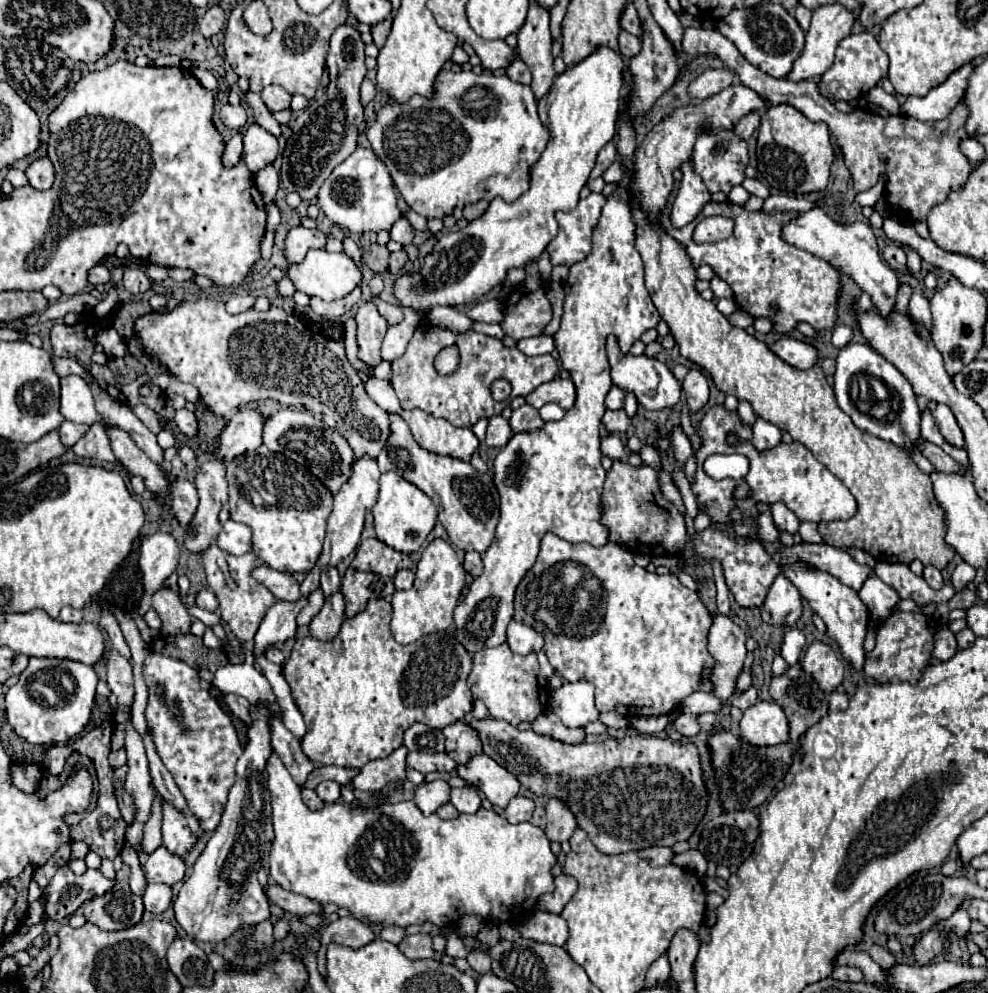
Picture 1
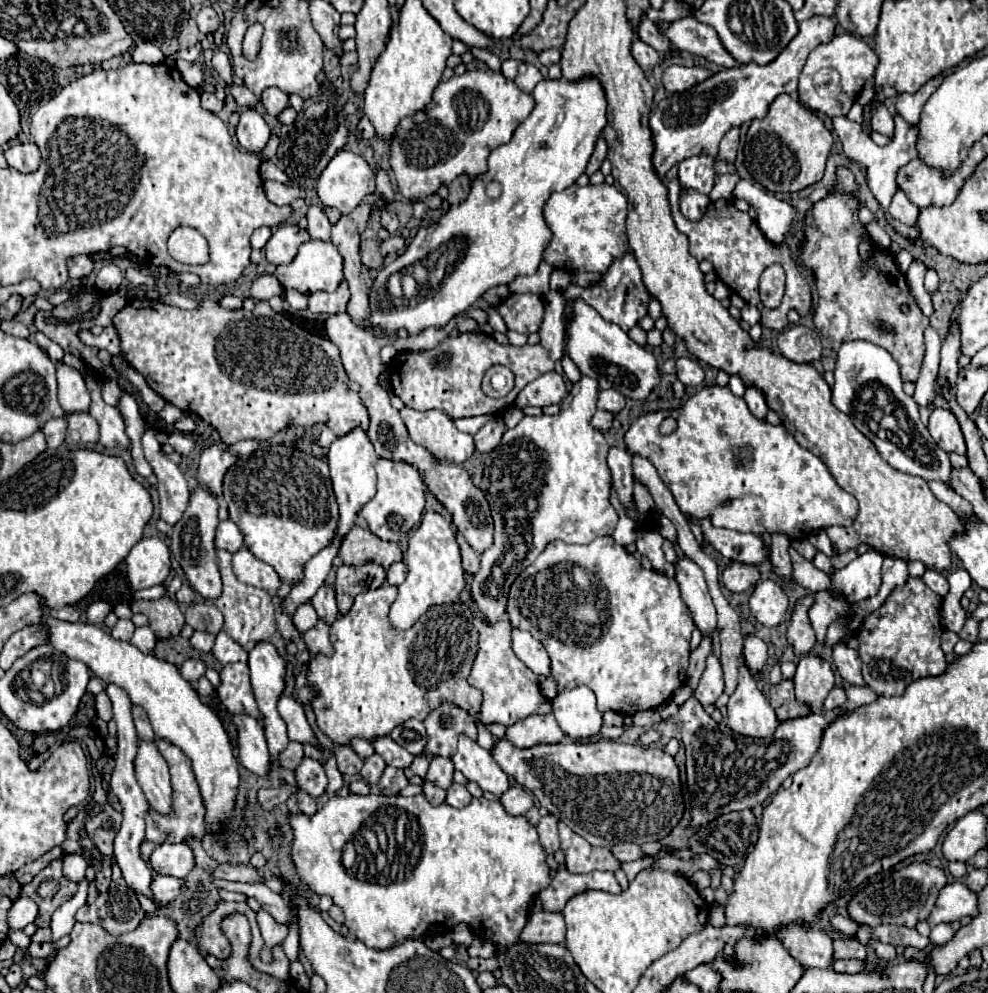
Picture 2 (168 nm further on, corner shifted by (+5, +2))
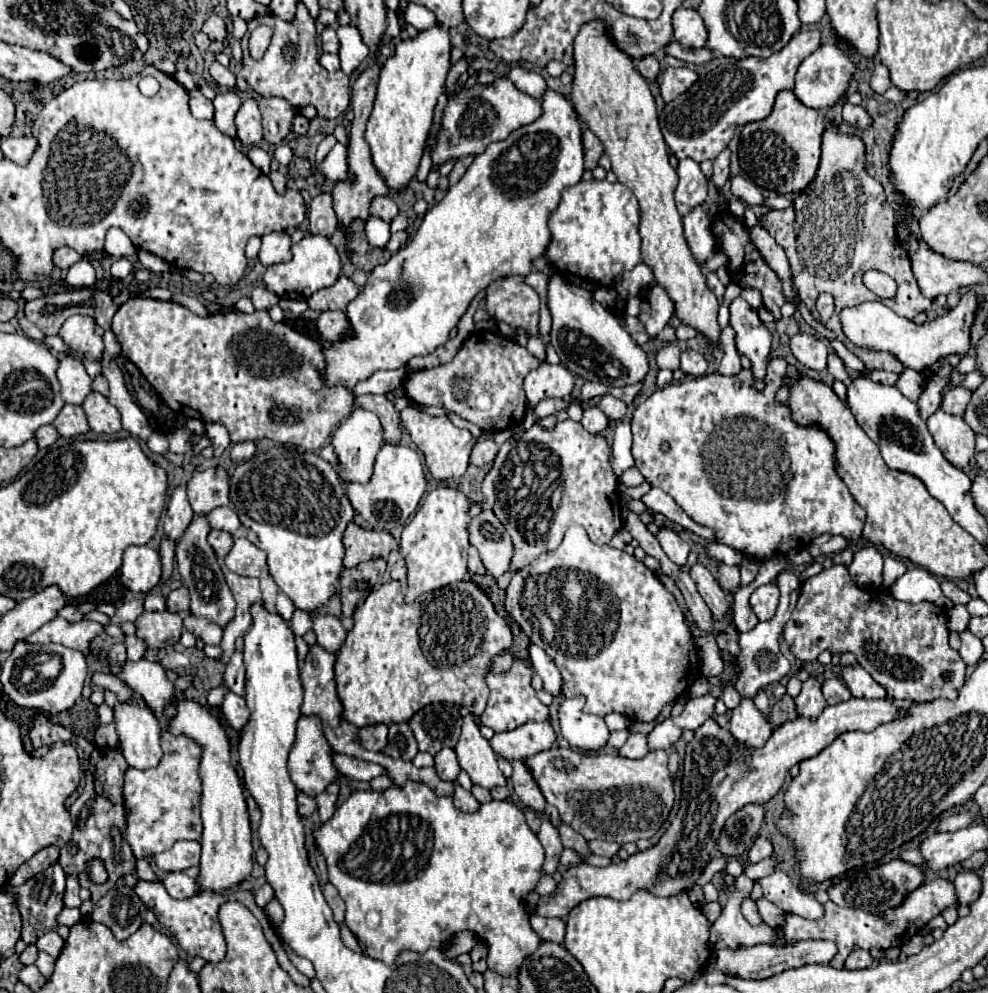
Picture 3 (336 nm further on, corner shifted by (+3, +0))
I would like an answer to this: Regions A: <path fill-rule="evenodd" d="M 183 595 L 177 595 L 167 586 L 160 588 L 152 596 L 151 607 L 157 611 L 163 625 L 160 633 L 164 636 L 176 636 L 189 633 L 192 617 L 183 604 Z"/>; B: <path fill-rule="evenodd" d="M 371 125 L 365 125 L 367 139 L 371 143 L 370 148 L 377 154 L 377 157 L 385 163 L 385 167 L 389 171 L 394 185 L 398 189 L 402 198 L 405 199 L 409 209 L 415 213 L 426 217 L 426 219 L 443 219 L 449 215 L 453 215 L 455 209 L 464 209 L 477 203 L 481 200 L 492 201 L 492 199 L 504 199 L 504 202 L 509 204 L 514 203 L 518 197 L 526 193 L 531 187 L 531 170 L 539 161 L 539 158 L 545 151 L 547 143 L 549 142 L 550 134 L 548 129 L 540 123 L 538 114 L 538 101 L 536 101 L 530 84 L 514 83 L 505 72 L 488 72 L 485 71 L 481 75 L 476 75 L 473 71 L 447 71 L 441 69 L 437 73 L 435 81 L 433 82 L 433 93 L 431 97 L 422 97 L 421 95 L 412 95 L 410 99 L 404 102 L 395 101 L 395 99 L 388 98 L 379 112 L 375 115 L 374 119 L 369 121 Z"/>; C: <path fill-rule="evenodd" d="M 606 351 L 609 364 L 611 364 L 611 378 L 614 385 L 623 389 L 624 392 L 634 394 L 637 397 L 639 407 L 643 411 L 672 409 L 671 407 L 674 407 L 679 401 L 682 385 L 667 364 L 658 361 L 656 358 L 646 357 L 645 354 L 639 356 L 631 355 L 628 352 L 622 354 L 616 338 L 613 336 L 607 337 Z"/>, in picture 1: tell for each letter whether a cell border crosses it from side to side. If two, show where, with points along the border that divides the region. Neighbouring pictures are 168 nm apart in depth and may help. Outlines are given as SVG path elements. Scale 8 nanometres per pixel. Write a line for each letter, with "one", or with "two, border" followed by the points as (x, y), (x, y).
A: one
B: one
C: one

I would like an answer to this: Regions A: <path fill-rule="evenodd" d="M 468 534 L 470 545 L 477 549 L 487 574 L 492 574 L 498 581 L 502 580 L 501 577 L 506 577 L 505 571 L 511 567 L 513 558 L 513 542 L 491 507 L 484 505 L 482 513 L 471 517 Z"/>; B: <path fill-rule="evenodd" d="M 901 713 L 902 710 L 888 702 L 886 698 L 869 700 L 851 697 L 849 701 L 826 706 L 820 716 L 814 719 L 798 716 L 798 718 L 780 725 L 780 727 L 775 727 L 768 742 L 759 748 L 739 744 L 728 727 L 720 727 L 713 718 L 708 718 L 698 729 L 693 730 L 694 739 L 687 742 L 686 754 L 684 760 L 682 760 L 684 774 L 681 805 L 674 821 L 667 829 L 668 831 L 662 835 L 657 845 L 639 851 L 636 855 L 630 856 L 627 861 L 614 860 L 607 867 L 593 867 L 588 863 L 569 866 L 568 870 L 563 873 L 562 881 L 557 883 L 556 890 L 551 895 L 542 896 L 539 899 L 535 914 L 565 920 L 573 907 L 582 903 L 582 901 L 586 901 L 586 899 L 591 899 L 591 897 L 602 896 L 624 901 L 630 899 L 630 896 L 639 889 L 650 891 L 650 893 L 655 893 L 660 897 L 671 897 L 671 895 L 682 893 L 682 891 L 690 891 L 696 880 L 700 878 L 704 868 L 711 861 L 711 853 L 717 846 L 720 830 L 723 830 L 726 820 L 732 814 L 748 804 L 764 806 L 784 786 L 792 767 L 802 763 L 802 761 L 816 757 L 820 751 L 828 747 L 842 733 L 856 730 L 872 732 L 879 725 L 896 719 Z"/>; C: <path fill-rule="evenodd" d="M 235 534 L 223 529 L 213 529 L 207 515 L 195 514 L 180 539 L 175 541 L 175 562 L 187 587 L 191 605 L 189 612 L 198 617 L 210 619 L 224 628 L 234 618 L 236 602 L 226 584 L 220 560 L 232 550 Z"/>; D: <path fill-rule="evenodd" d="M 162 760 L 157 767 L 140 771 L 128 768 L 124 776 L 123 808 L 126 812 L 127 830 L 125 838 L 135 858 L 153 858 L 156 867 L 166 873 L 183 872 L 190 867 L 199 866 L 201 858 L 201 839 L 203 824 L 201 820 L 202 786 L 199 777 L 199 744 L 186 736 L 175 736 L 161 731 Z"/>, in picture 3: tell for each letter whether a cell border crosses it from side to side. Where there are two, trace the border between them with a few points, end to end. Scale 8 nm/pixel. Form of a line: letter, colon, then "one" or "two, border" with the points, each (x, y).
A: one
B: one
C: two, border (212, 527), (207, 535), (207, 540), (212, 550), (221, 559)
D: two, border (200, 842), (198, 840), (179, 839), (170, 848), (156, 853), (153, 857)

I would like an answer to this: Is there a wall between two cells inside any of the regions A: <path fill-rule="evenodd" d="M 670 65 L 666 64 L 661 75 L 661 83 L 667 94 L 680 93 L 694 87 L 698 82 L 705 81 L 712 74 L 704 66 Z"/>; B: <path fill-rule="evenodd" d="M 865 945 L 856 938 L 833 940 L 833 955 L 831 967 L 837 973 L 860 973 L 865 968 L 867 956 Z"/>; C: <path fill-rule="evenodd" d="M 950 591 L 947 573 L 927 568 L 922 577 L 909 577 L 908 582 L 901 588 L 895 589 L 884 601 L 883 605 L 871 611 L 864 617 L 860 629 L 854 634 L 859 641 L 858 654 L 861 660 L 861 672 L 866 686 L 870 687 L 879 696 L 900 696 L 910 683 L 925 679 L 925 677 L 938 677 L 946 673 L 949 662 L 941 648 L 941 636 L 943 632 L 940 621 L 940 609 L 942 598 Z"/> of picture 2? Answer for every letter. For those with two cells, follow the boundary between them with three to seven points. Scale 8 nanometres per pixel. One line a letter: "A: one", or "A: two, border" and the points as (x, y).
A: one
B: two, border (833, 961), (850, 957), (859, 958), (864, 961)
C: two, border (921, 577), (928, 586), (943, 597)

